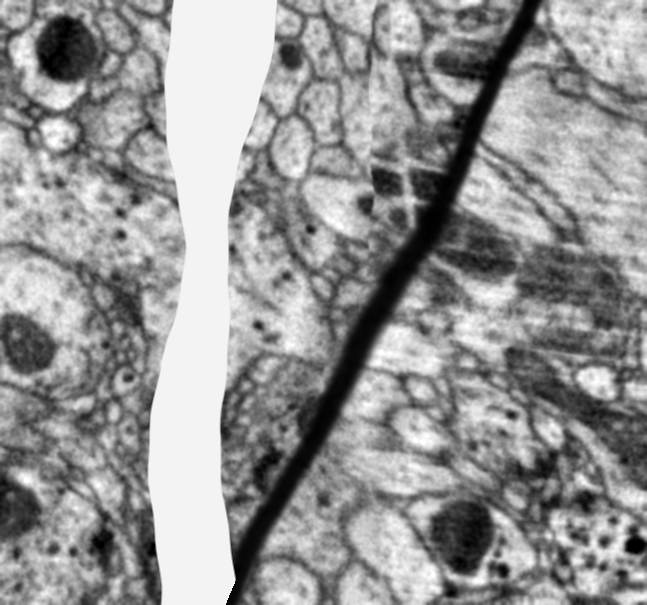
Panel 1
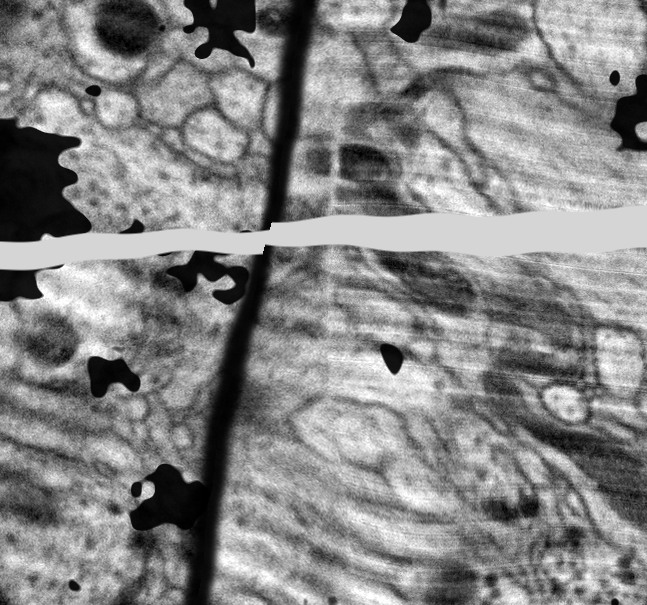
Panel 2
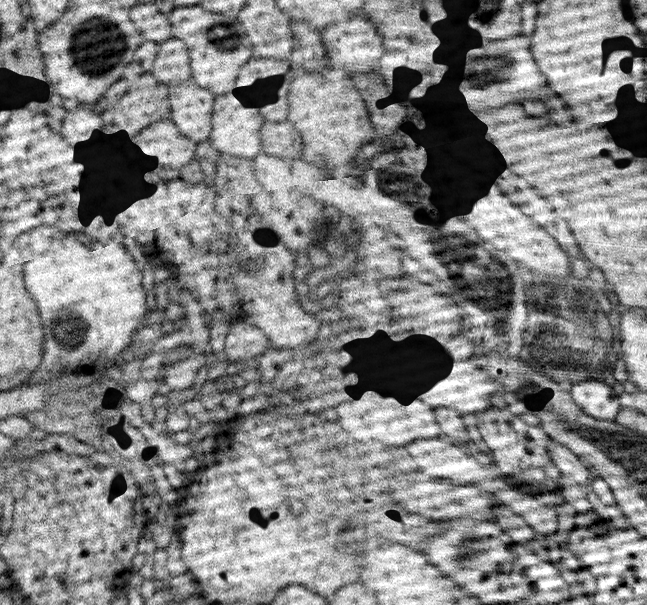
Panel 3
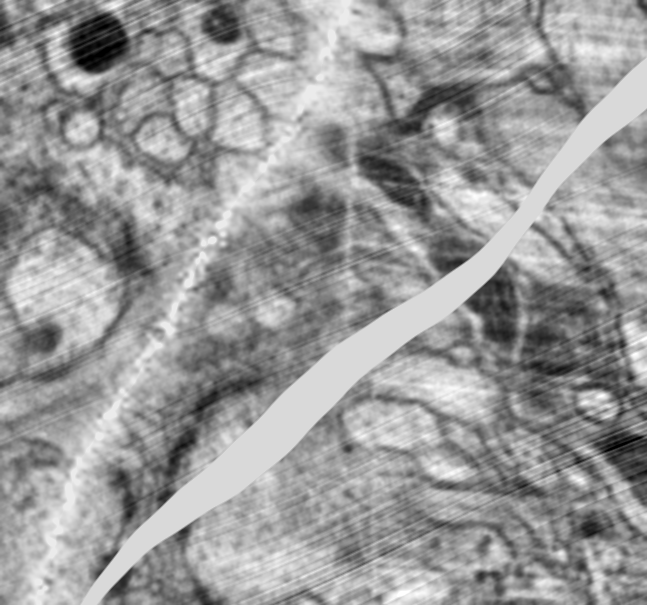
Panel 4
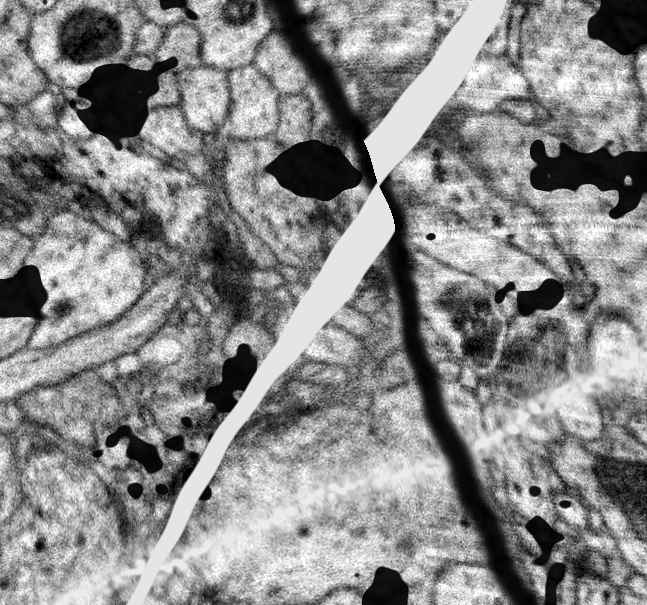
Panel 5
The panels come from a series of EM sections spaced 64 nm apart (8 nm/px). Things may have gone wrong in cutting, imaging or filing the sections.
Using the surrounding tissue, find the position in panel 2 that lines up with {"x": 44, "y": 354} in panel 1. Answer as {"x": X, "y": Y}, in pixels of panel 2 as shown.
{"x": 65, "y": 349}

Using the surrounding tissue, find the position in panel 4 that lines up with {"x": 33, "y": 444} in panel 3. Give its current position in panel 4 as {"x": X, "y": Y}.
{"x": 7, "y": 452}

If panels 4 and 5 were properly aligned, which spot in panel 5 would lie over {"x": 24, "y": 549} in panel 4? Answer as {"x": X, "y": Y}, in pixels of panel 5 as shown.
{"x": 21, "y": 554}

